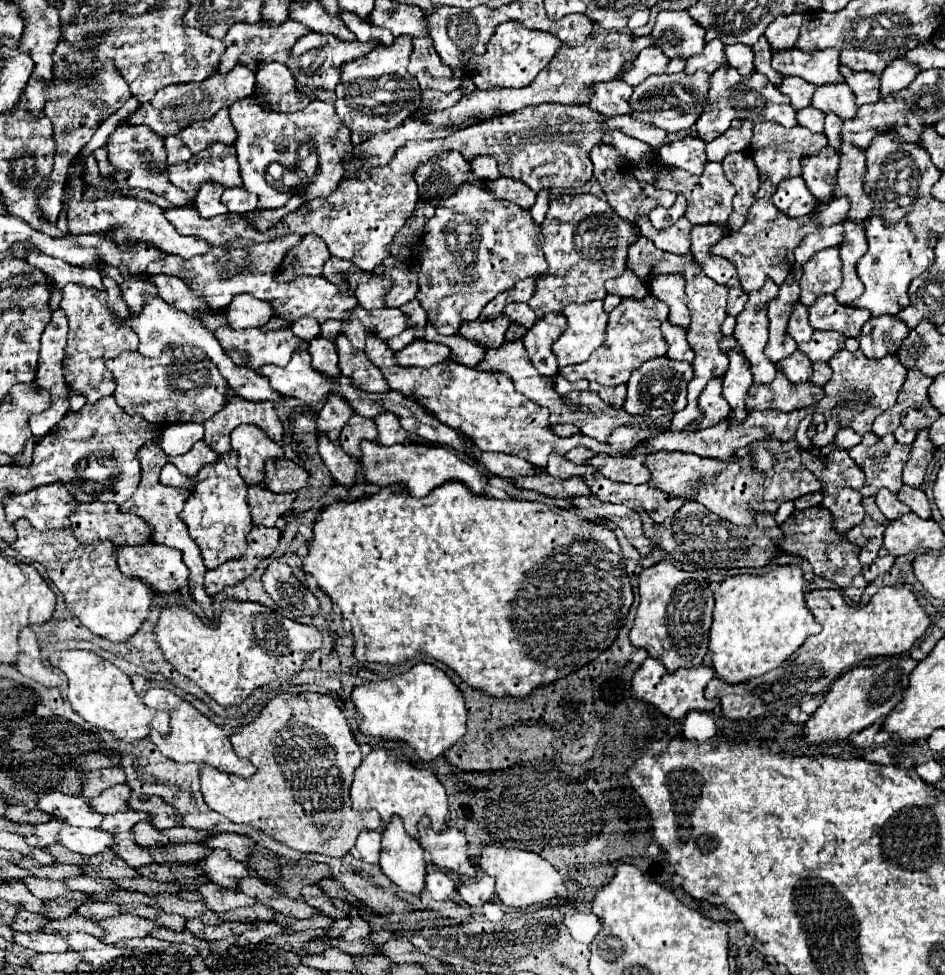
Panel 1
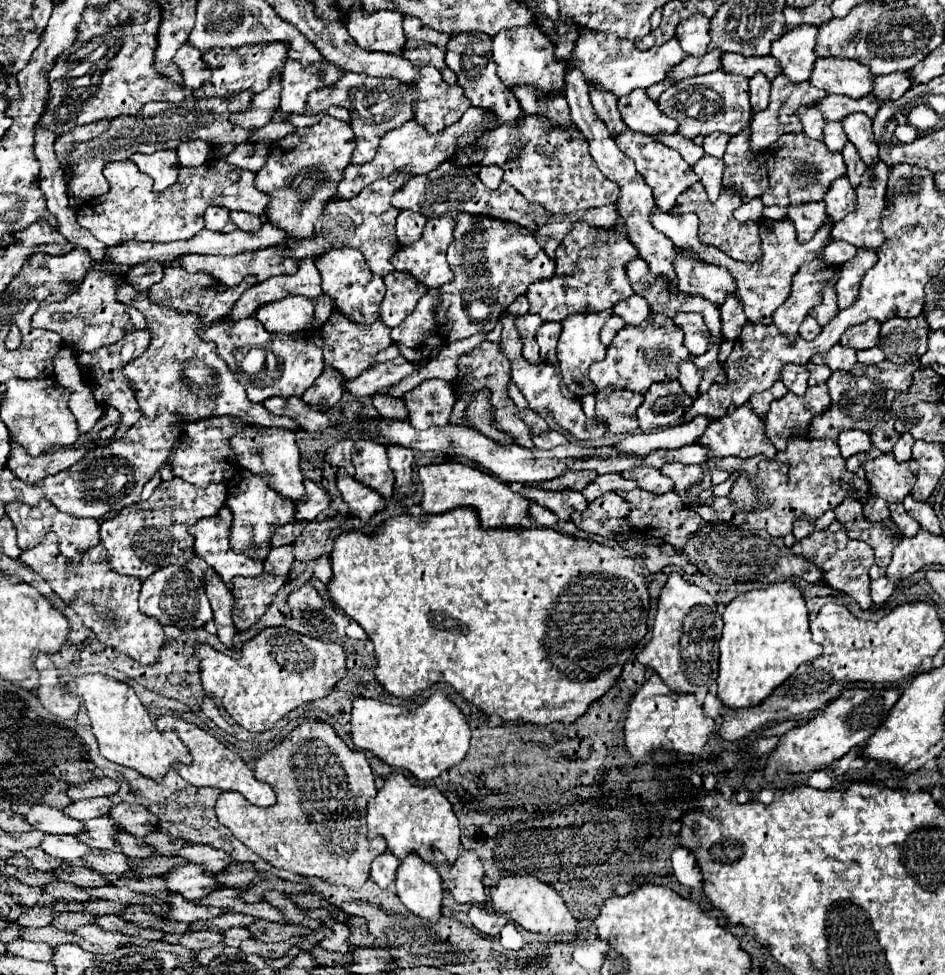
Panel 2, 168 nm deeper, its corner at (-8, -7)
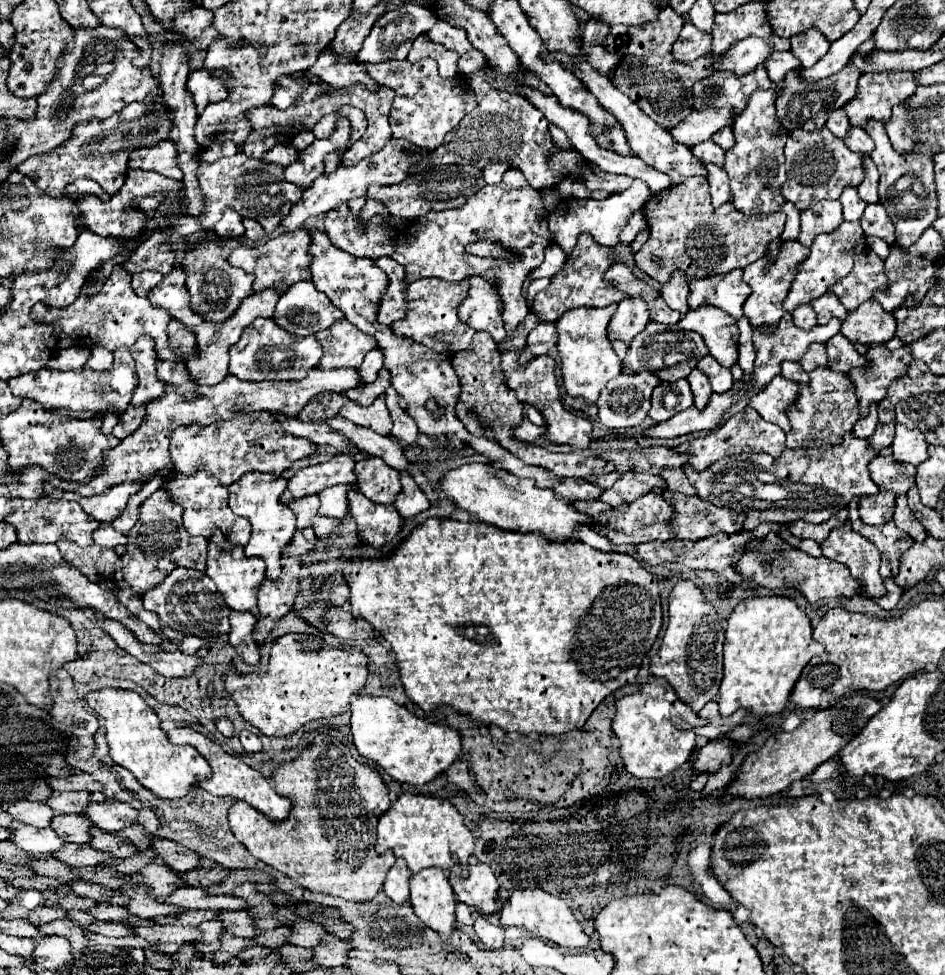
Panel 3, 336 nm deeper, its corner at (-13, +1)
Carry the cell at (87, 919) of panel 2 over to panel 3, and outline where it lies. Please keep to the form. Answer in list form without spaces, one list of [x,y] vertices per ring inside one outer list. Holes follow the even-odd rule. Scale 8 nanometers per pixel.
[[[42,906],[42,908],[32,910],[32,912],[28,914],[26,920],[28,920],[30,924],[38,926],[38,924],[52,922],[52,920],[58,920],[58,918],[66,918],[66,910],[62,910],[62,908],[46,908],[46,906]]]

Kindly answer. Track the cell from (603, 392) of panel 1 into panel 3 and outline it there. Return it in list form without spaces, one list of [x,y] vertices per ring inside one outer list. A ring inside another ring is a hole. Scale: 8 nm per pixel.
[[[648,372],[634,376],[620,374],[610,380],[598,398],[598,418],[610,430],[632,430],[636,428],[650,410],[650,394],[662,384],[662,380]]]

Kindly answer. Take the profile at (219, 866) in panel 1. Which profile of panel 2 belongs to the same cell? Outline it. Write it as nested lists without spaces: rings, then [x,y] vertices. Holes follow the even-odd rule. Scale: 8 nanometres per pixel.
[[[185,864],[181,868],[173,868],[173,872],[165,874],[167,890],[185,896],[187,900],[199,900],[219,888],[217,876],[201,864]]]

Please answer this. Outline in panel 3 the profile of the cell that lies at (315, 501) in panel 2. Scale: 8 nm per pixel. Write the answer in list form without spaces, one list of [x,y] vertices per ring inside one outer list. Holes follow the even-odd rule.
[[[334,486],[334,488],[326,488],[322,490],[318,496],[320,496],[320,510],[318,514],[320,516],[328,516],[328,518],[346,518],[348,514],[348,490],[352,486]]]

